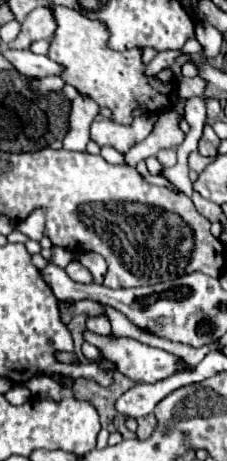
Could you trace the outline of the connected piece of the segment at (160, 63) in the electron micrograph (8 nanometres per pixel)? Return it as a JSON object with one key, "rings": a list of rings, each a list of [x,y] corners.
{"rings":[[[164,50],[164,52],[160,52],[160,54],[146,66],[146,72],[156,74],[156,72],[160,72],[160,70],[172,66],[178,56],[180,56],[180,50]]]}

